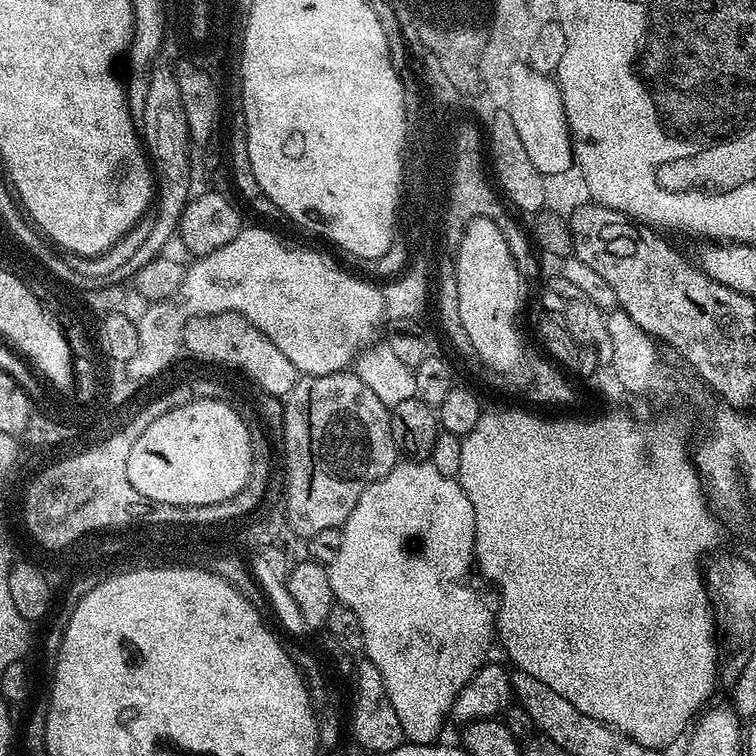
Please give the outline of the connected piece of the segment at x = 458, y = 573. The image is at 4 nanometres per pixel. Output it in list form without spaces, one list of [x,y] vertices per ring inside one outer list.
[[[405,459],[403,462],[397,462],[390,474],[386,474],[386,478],[378,478],[378,482],[371,484],[360,495],[358,506],[354,506],[350,518],[342,526],[342,551],[328,568],[332,594],[339,603],[350,606],[350,610],[358,614],[358,622],[362,622],[363,655],[370,662],[374,662],[374,666],[378,666],[378,674],[382,674],[386,694],[390,698],[390,706],[394,706],[394,714],[398,714],[398,722],[409,743],[431,744],[441,737],[439,734],[444,728],[444,719],[449,719],[452,703],[468,685],[473,674],[489,659],[488,647],[494,644],[494,633],[497,631],[496,616],[493,609],[491,612],[484,605],[483,598],[476,593],[476,588],[472,585],[475,554],[474,506],[470,506],[470,498],[462,490],[459,479],[438,474],[438,470],[428,460]]]

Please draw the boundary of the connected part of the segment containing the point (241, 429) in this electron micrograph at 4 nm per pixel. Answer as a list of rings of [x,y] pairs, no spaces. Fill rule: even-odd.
[[[195,399],[162,414],[162,418],[158,418],[145,432],[141,432],[138,442],[134,442],[134,450],[130,450],[128,473],[134,490],[138,490],[138,494],[148,500],[156,504],[172,503],[189,508],[217,504],[226,502],[226,498],[234,498],[234,494],[238,494],[238,490],[246,486],[252,464],[248,425],[241,413],[231,403],[223,400]]]

